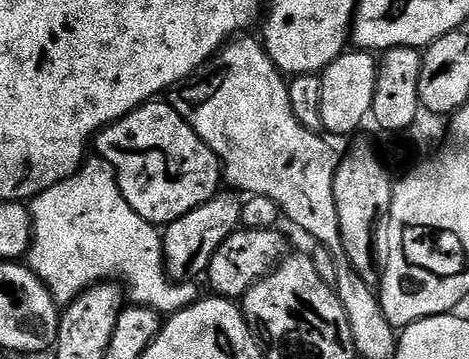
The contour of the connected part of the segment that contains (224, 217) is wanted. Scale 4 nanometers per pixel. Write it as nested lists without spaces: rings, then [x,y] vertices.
[[[217,193],[216,197],[203,202],[198,208],[186,212],[178,220],[169,222],[163,231],[164,268],[174,282],[191,282],[207,271],[214,252],[240,226],[241,199],[235,193]]]

